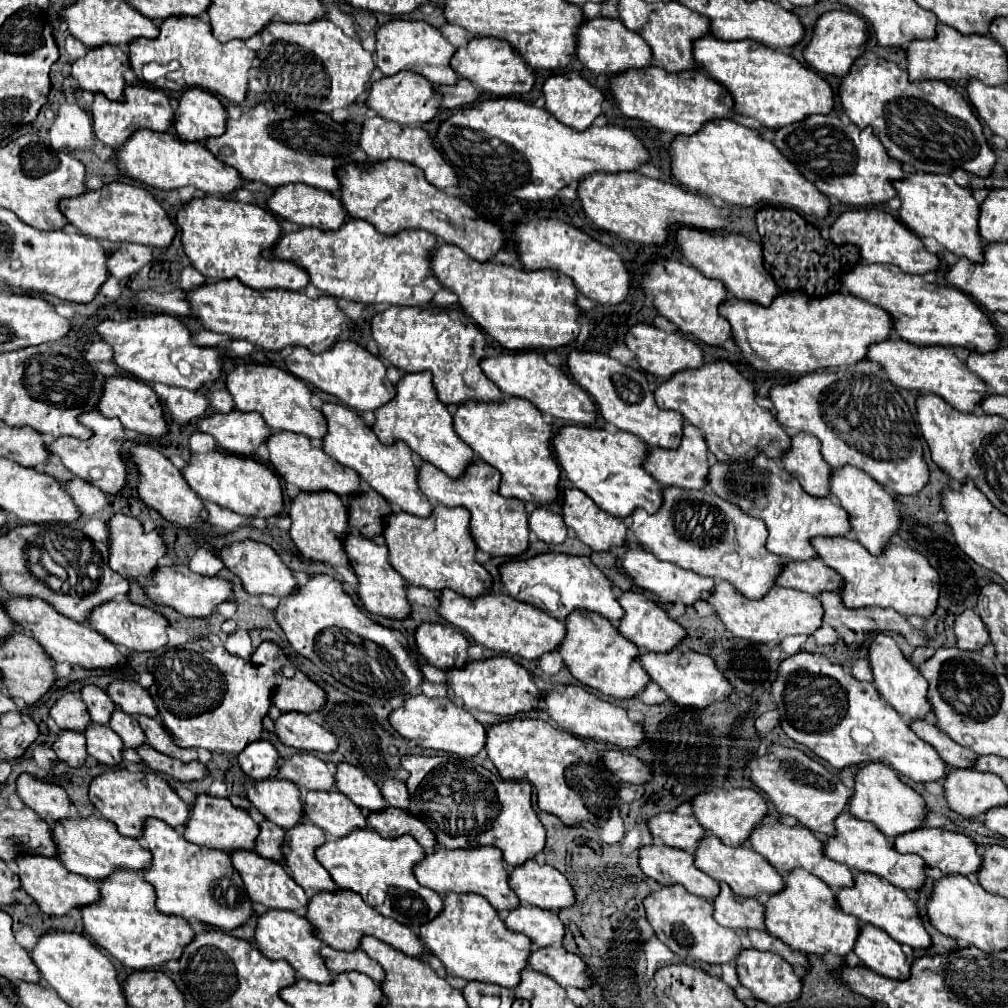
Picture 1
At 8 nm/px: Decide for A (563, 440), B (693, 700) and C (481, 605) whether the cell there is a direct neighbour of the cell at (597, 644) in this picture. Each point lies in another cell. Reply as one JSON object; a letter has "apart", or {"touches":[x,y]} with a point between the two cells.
{"A":"apart","B":{"touches":[642,666]},"C":{"touches":[564,634]}}

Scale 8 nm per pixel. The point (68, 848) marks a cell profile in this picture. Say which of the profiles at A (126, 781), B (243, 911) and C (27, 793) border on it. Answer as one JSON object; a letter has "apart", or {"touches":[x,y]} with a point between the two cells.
{"A":{"touches":[117,829]},"B":{"touches":[149,852]},"C":{"touches":[61,819]}}

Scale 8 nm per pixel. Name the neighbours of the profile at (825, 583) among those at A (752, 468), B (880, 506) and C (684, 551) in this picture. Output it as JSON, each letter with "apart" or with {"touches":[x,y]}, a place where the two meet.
{"A":{"touches":[801,560]},"B":"apart","C":{"touches":[779,573]}}

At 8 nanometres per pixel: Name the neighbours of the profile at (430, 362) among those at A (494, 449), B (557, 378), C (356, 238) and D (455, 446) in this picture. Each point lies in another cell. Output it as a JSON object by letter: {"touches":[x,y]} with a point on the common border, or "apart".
{"A":{"touches":[480,400]},"B":{"touches":[489,378]},"C":{"touches":[411,306]},"D":{"touches":[432,383]}}

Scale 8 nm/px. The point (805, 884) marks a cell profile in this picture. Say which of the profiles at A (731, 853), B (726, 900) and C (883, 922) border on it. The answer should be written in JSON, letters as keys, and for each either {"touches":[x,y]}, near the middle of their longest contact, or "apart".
{"A":{"touches":[780,890]},"B":{"touches":[764,917]},"C":{"touches":[843,910]}}

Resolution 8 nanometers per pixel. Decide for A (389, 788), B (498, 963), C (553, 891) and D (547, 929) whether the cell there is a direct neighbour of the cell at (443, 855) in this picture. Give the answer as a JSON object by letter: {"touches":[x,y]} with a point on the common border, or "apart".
{"A":"apart","B":{"touches":[477,894]},"C":{"touches":[511,887]},"D":{"touches":[512,908]}}

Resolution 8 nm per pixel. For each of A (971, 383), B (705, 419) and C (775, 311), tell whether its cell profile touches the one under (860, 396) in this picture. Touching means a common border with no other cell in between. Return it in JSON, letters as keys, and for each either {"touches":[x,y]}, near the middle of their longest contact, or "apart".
{"A":{"touches":[889,378]},"B":{"touches":[780,424]},"C":{"touches":[842,365]}}

